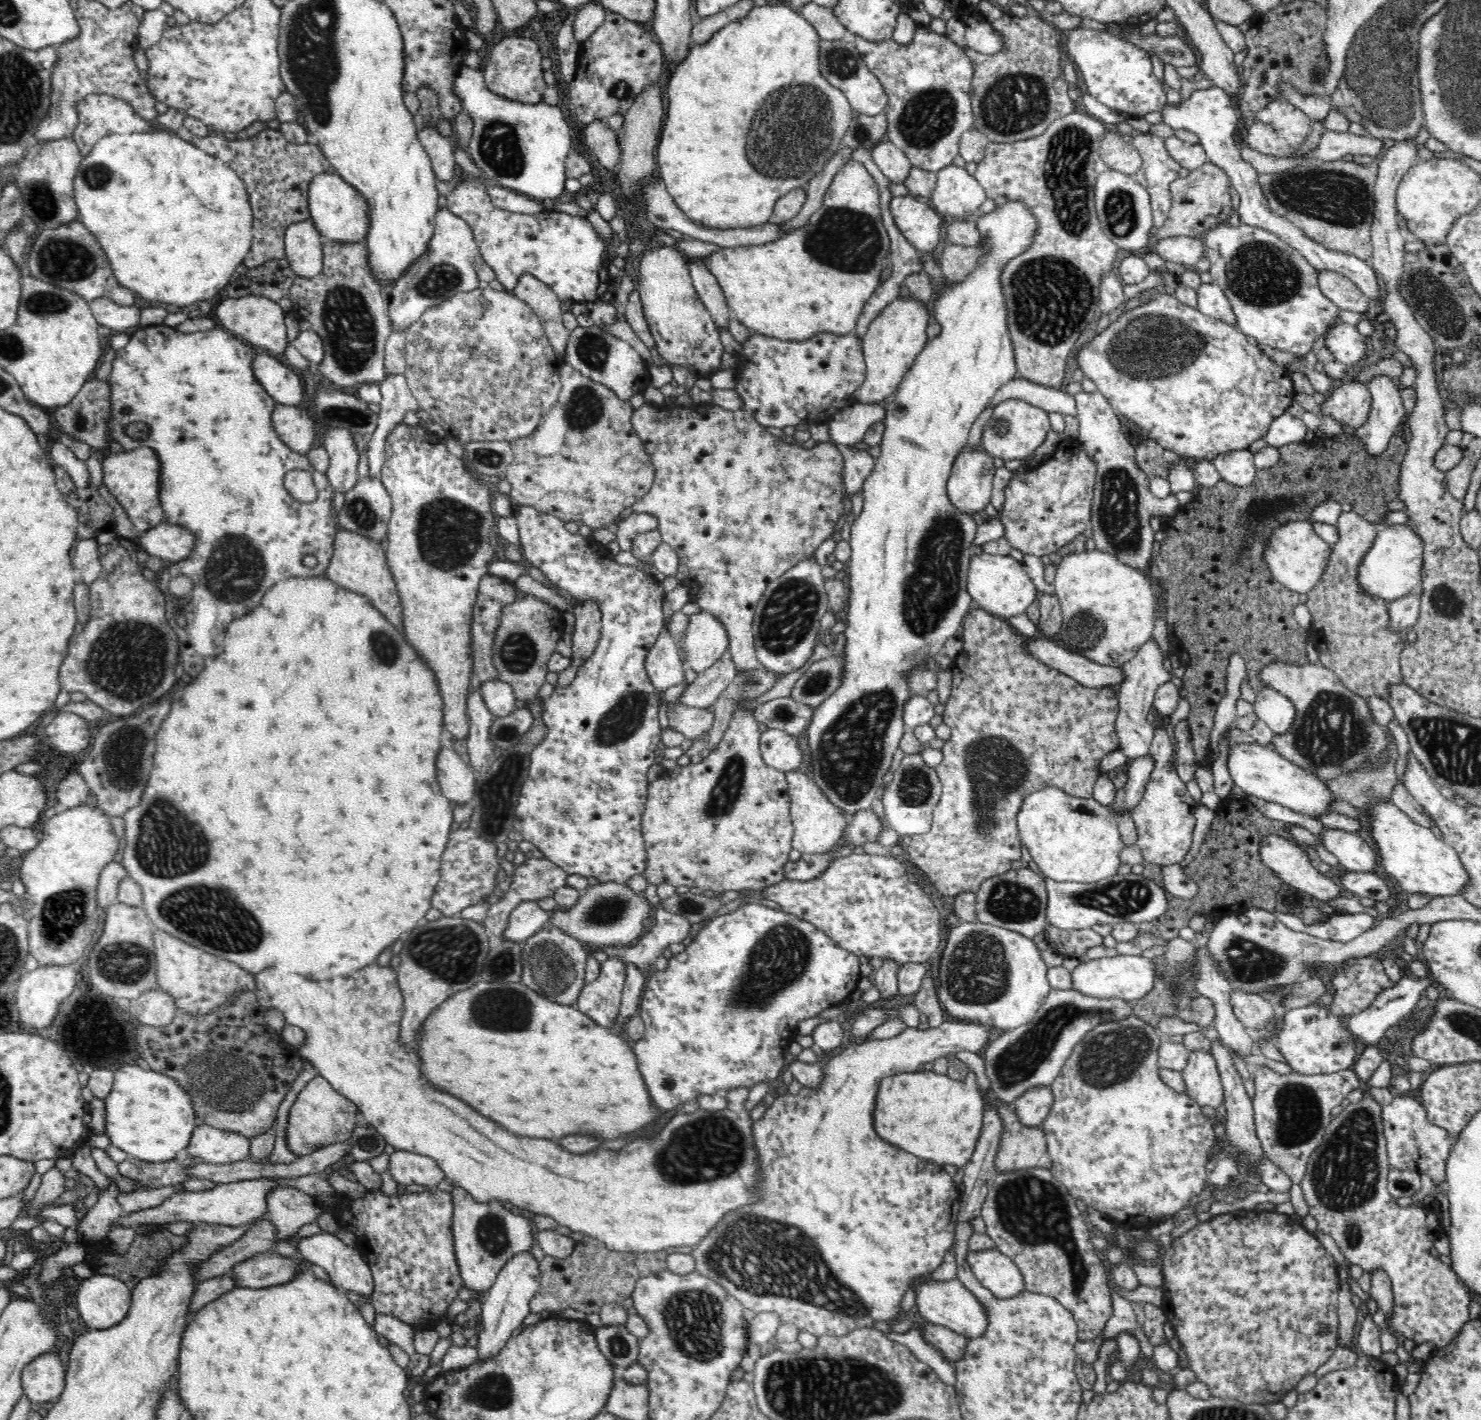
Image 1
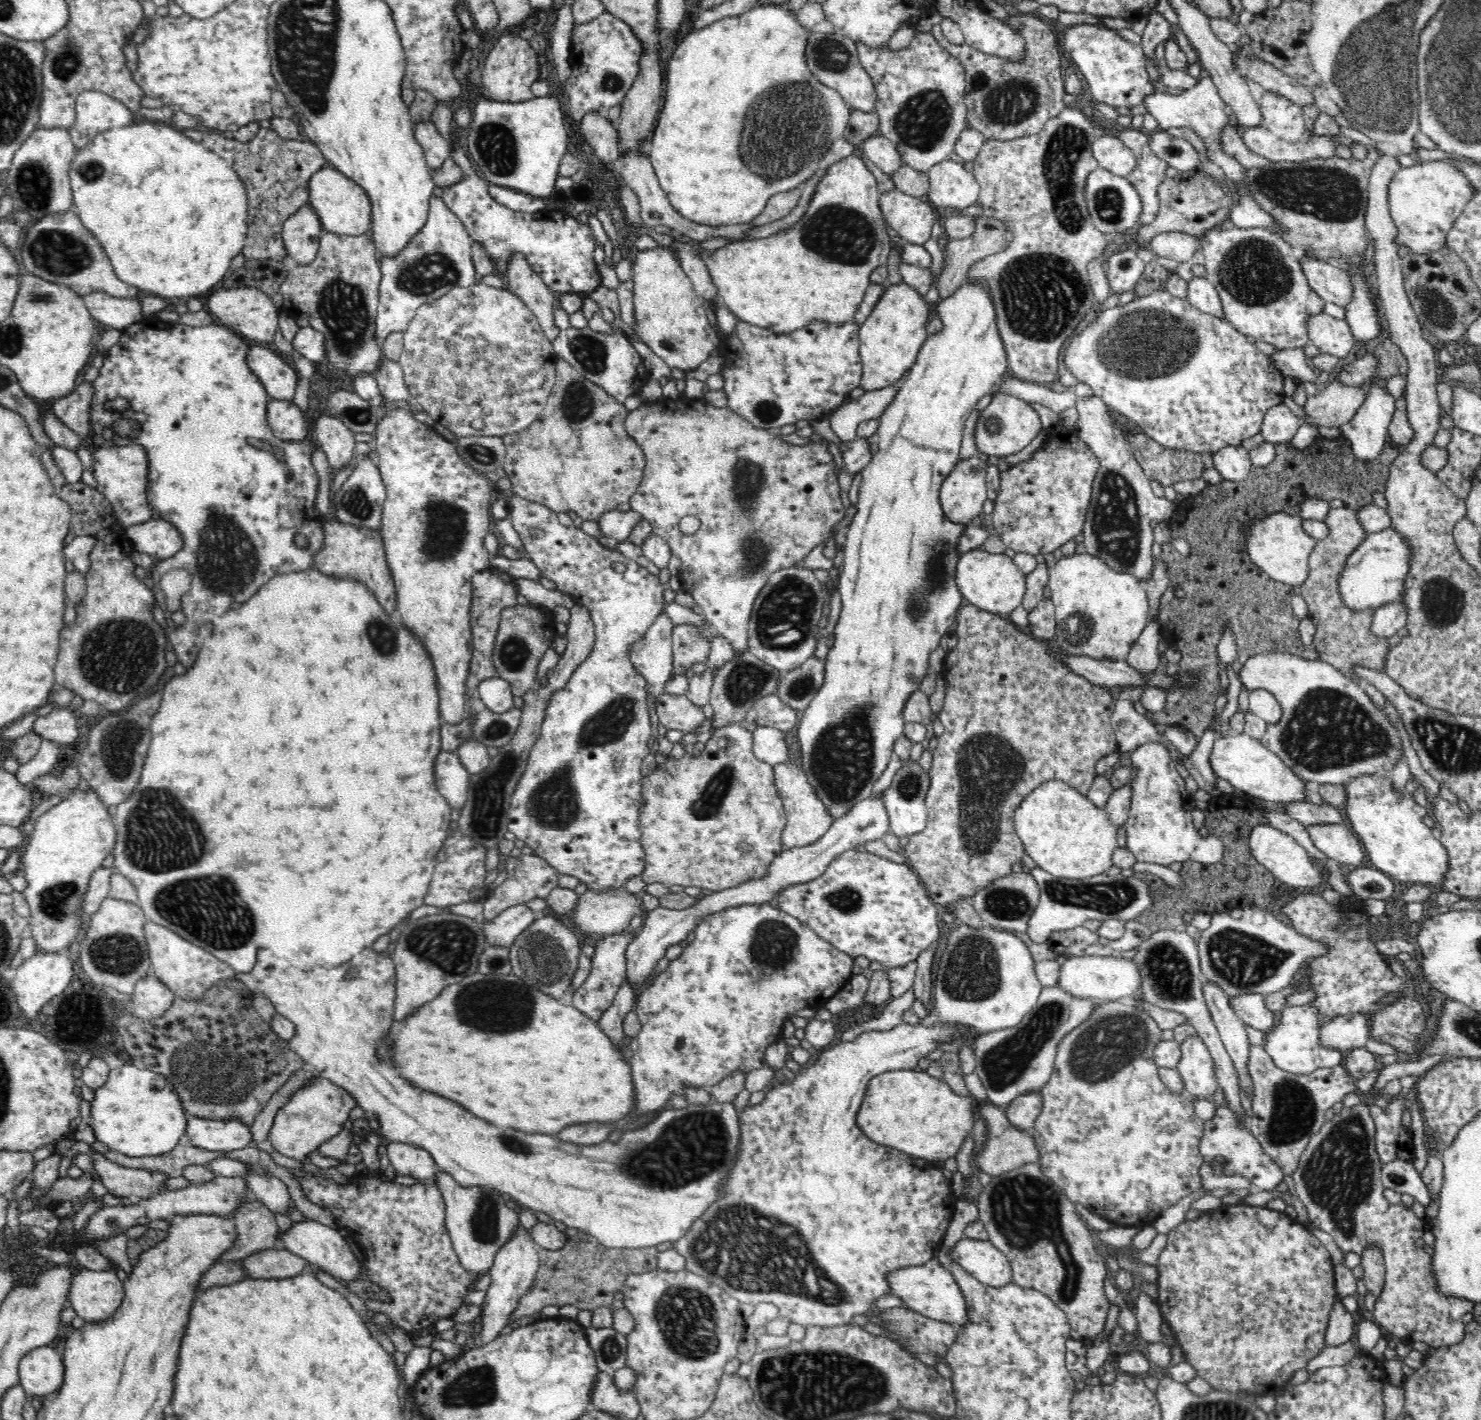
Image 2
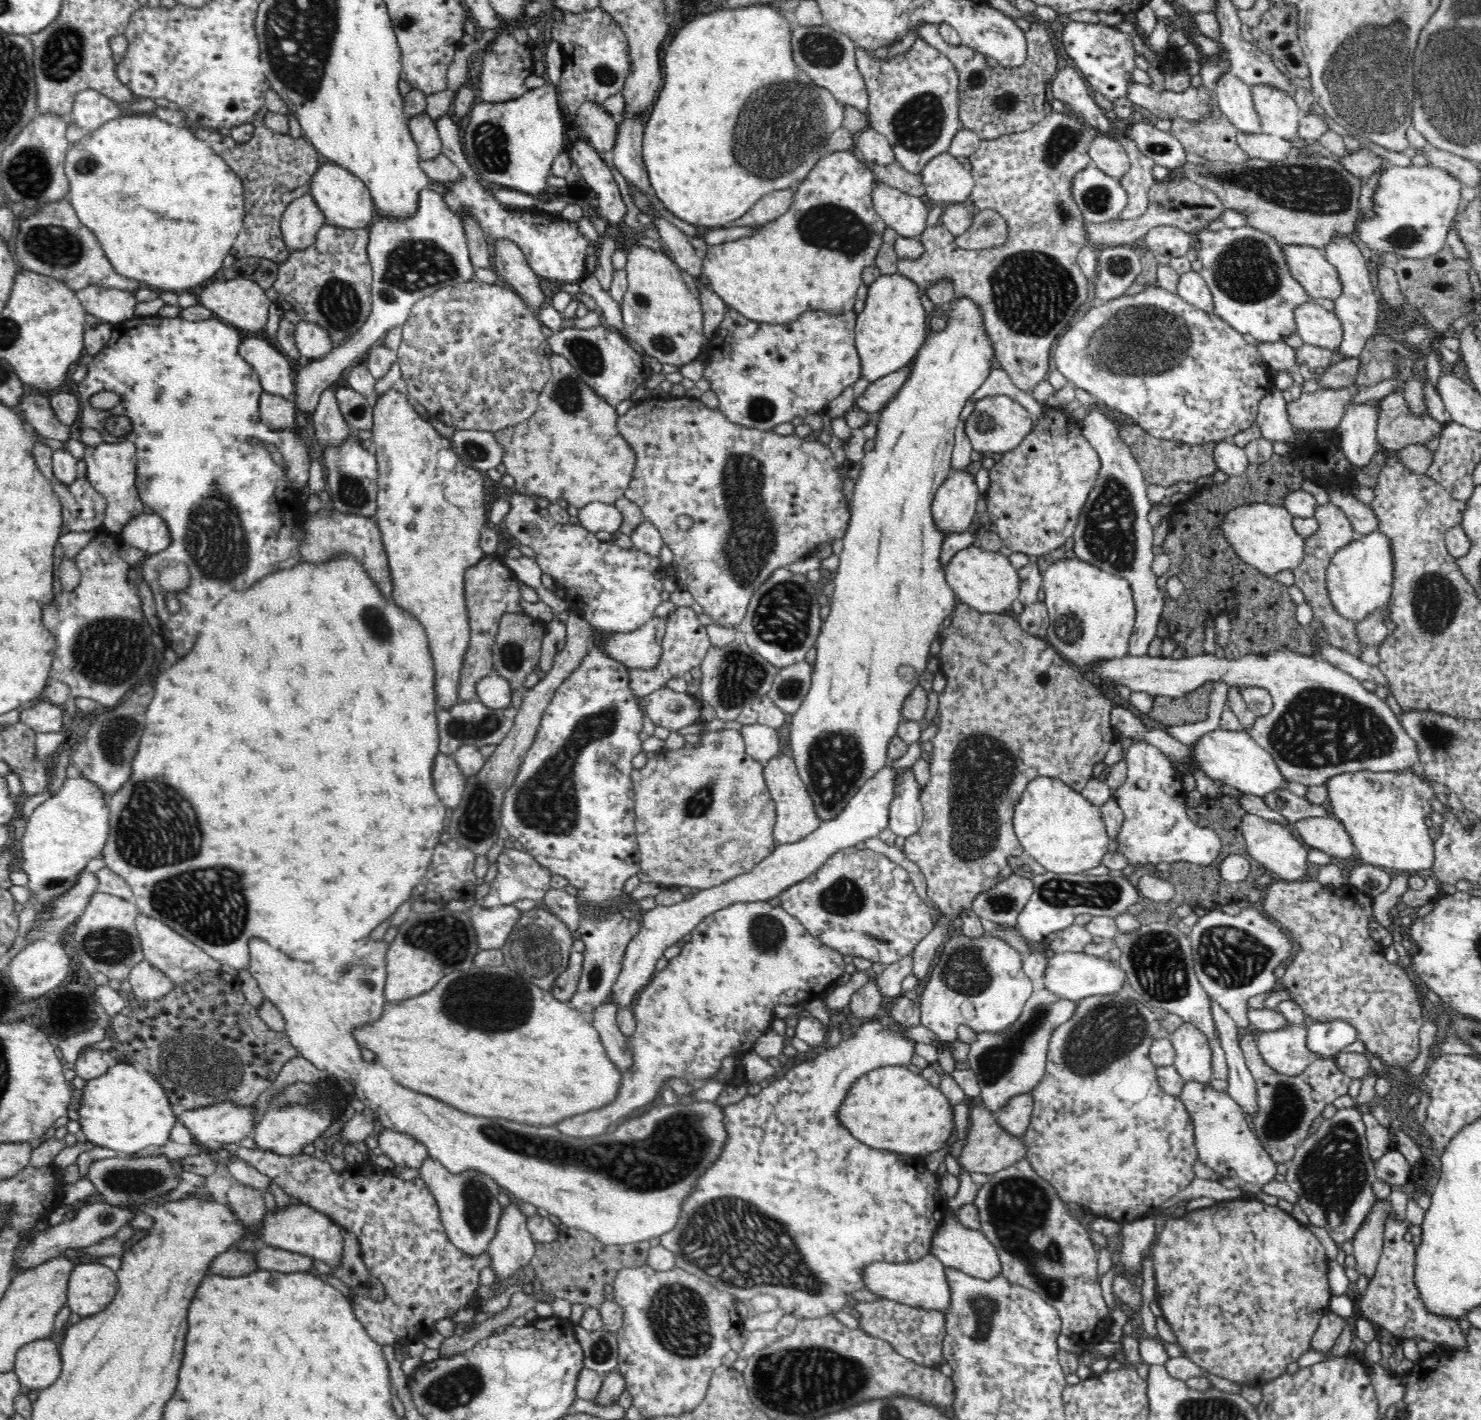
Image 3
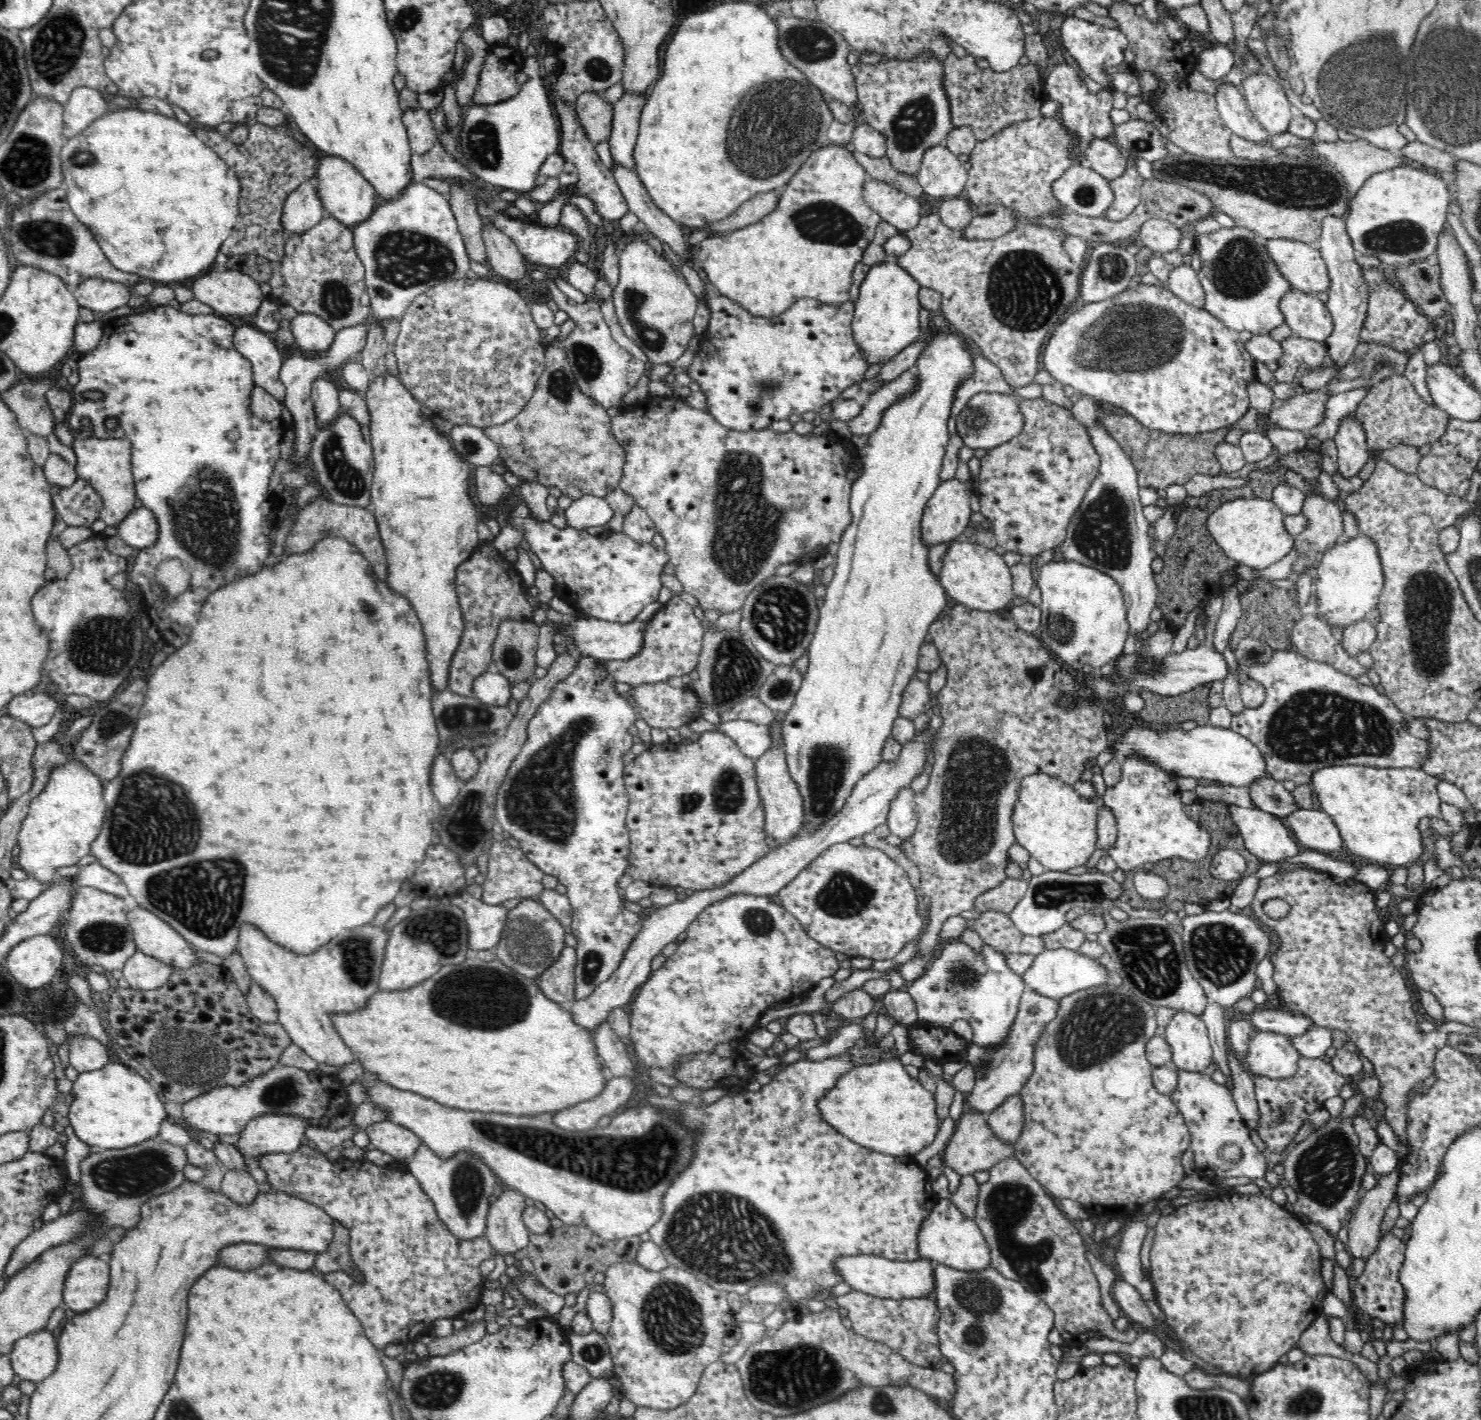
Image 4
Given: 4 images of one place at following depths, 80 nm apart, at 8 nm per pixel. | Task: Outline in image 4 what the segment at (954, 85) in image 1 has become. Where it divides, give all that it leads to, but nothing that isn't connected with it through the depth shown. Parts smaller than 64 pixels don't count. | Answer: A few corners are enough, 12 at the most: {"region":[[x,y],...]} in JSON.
{"region":[[936,59],[852,68],[894,170],[955,128]]}

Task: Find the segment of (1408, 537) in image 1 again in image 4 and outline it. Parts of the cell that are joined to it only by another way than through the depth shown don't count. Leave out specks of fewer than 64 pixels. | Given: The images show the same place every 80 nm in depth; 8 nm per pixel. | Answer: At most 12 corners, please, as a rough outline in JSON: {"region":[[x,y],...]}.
{"region":[[1368,536],[1316,566],[1318,612],[1344,629],[1377,608],[1383,568]]}

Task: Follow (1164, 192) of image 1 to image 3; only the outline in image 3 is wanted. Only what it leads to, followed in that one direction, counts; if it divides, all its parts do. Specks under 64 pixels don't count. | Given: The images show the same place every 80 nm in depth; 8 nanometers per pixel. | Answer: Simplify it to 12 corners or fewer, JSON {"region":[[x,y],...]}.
{"region":[[1132,137],[1115,138],[1127,150],[1130,170],[1119,178],[1128,201],[1120,218],[1132,220],[1148,208],[1158,182],[1156,162]]}

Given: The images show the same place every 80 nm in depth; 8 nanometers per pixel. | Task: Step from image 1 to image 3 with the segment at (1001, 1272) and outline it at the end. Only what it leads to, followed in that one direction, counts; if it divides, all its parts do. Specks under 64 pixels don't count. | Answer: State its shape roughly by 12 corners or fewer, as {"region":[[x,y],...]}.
{"region":[[942,1212],[928,1254],[980,1280],[1000,1276],[982,1230]]}

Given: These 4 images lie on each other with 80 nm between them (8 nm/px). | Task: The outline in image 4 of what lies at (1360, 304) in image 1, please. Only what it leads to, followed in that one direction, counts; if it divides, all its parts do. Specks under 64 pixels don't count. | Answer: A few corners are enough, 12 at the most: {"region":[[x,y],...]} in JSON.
{"region":[[1287,238],[1262,245],[1284,280],[1315,296],[1330,275],[1319,250]]}

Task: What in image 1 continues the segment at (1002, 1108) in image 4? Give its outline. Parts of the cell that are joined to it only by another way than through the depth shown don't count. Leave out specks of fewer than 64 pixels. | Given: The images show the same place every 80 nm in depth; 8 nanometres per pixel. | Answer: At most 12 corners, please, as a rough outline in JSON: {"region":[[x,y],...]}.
{"region":[[1050,1085],[1030,1088],[1012,1102],[1018,1122],[1039,1127],[1051,1101]]}

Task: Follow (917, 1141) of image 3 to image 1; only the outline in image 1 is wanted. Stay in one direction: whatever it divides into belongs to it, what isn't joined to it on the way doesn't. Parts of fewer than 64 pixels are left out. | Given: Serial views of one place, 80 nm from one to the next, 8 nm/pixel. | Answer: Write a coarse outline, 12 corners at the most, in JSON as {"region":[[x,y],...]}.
{"region":[[970,1069],[880,1081],[878,1138],[940,1166],[974,1155],[986,1110]]}

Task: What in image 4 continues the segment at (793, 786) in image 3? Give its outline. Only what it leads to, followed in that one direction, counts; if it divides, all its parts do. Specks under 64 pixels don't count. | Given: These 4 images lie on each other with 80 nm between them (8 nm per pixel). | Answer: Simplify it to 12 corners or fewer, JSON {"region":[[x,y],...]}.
{"region":[[782,750],[755,761],[767,836],[798,838],[802,804]]}

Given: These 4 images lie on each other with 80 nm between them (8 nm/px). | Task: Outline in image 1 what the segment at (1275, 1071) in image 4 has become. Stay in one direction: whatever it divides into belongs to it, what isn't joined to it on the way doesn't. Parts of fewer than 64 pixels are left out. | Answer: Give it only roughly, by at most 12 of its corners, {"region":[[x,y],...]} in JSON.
{"region":[[1326,1005],[1280,1014],[1274,1042],[1302,1075],[1351,1070],[1363,1052]]}

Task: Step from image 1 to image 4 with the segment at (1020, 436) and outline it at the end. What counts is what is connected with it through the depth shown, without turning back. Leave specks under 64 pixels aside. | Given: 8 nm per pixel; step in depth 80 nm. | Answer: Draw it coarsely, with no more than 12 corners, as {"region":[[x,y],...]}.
{"region":[[978,392],[957,415],[964,446],[996,448],[1023,426],[1016,396]]}

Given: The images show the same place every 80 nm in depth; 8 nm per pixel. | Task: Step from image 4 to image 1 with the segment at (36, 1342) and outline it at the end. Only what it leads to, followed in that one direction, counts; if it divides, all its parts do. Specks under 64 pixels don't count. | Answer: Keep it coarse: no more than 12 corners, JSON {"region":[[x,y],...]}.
{"region":[[42,1353],[23,1369],[23,1392],[36,1404],[58,1400],[66,1368]]}

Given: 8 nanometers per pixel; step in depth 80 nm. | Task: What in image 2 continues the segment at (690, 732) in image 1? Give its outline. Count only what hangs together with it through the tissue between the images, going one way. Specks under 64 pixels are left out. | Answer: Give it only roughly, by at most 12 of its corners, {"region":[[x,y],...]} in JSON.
{"region":[[660,693],[656,716],[670,730],[694,732],[706,722],[686,695]]}

